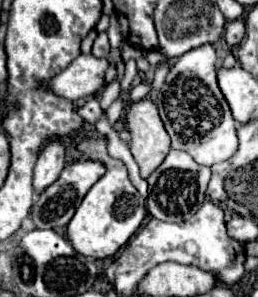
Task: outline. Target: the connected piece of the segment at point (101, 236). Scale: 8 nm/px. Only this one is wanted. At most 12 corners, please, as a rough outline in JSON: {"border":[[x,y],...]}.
{"border":[[107,138],[75,144],[107,172],[67,226],[79,254],[103,260],[147,214]]}

